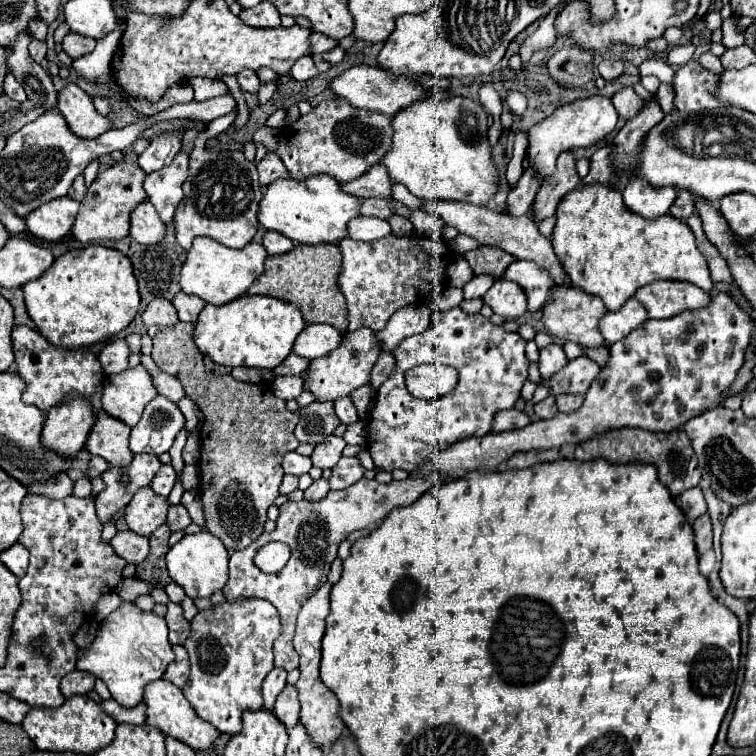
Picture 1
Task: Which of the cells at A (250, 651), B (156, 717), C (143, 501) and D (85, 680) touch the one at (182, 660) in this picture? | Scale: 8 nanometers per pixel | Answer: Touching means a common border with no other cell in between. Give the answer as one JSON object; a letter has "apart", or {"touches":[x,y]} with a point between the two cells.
{"A":{"touches":[189,664]},"B":{"touches":[172,682]},"C":"apart","D":"apart"}

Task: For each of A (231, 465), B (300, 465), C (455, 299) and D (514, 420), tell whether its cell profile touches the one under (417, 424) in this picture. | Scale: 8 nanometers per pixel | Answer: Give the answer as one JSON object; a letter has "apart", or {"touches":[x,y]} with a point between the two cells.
{"A":"apart","B":"apart","C":{"touches":[445,311]},"D":{"touches":[496,413]}}

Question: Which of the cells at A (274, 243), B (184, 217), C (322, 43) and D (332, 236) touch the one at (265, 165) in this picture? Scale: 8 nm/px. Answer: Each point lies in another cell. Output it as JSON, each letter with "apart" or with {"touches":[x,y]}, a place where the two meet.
{"A":"apart","B":{"touches":[257,176]},"C":"apart","D":{"touches":[276,179]}}

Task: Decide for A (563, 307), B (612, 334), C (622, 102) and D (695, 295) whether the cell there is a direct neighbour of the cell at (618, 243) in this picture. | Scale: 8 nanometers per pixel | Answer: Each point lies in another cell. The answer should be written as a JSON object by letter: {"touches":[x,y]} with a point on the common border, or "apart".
{"A":{"touches":[589,293]},"B":{"touches":[621,305]},"C":"apart","D":{"touches":[672,280]}}

